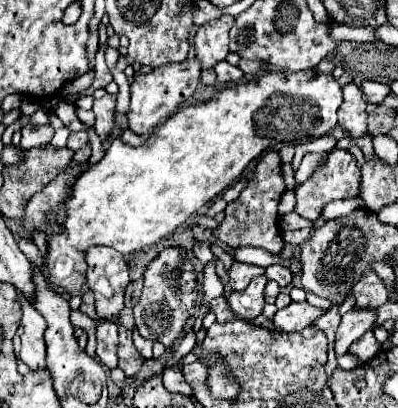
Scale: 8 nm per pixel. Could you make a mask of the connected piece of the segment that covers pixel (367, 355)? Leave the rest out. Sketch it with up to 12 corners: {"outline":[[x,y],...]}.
{"outline":[[374,332],[352,342],[350,352],[362,362],[372,360],[380,350]]}

